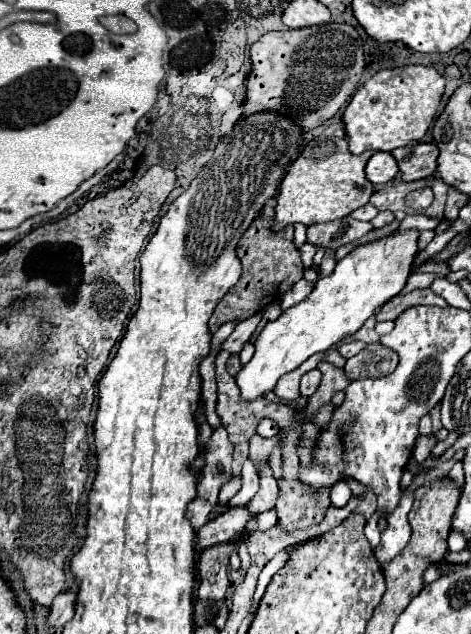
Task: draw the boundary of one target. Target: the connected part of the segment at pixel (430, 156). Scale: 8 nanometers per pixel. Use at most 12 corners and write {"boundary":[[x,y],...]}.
{"boundary":[[410,144],[390,152],[404,182],[436,172],[436,144]]}

